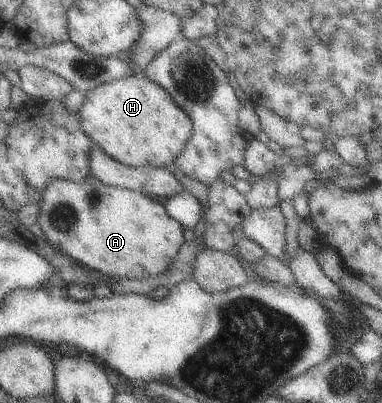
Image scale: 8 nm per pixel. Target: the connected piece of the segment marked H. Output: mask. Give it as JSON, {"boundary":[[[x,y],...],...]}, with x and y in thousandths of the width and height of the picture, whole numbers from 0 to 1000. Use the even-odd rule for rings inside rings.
{"boundary":[[[377,184],[296,196],[230,223],[207,298],[243,357],[293,395],[351,417],[442,417],[482,375],[505,323],[492,280],[455,256],[440,226]]]}

